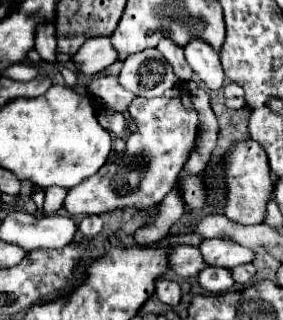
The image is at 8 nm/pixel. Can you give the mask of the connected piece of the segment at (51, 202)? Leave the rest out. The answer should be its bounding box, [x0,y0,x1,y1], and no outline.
[43,186,67,214]

